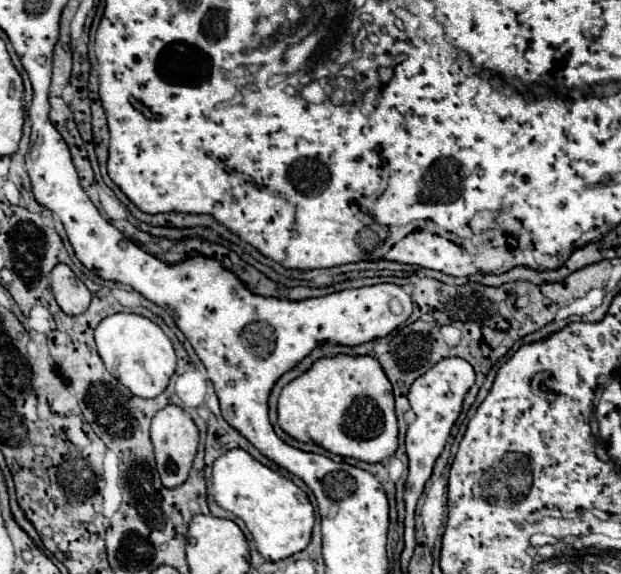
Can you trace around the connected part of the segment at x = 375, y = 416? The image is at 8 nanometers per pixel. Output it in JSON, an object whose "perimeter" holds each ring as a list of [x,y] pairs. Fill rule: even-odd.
{"perimeter":[[[338,354],[316,360],[304,374],[282,388],[278,424],[296,440],[314,442],[332,454],[362,462],[382,462],[398,448],[392,384],[372,356]]]}

